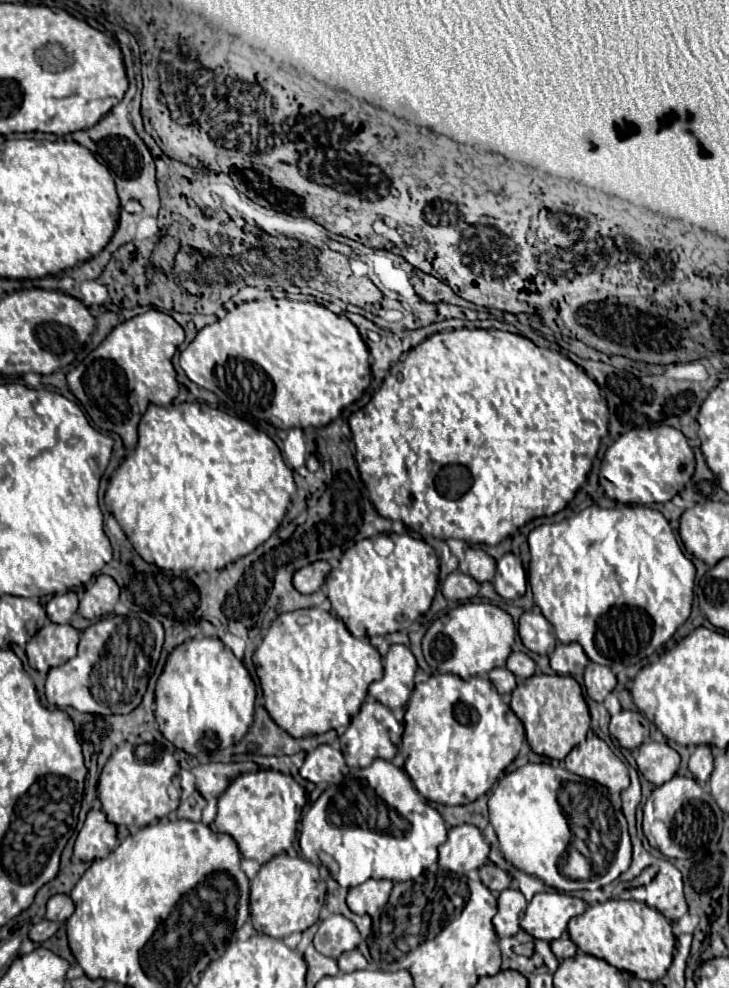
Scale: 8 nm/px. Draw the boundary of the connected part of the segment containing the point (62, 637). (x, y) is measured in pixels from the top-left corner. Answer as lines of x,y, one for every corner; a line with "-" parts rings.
47,622
47,624
30,639
25,651
30,666
40,672
47,673
50,668
61,666
63,662
71,660
71,658
77,654
77,644
79,644
79,630
75,630
75,628
69,626
69,624
61,626
61,624

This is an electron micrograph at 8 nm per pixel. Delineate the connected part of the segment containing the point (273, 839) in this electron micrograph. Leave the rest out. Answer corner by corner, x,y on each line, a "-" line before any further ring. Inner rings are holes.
257,770
239,774
217,800
217,816
213,826
219,832
231,834
243,858
253,858
265,864
273,856
291,848
297,836
297,822
307,803
305,789
290,775
277,770

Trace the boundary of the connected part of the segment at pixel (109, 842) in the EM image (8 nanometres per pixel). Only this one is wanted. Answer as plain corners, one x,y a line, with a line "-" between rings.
91,810
83,828
77,834
73,856
83,862
93,862
97,858
105,858
117,844
117,828
107,822
103,812

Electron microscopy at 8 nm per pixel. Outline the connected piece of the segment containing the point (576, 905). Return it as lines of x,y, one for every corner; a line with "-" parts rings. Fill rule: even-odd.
543,892
535,894
529,902
525,916
521,918
521,928
539,940
557,940
565,930
567,922
573,916
583,914
587,904
581,898
561,894
561,892

